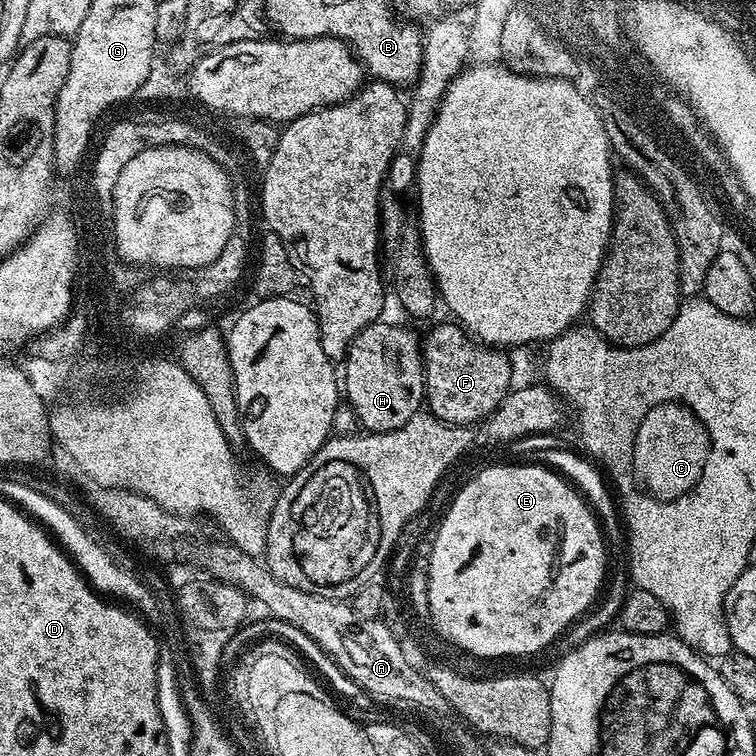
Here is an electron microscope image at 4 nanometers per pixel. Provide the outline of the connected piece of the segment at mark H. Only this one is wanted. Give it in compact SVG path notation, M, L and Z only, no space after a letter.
M377 322L354 338L342 361L342 392L361 429L368 432L398 430L421 411L424 399L422 340L408 328Z

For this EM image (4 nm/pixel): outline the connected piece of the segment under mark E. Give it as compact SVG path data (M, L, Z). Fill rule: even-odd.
M496 464L493 468L484 468L456 497L440 524L440 529L432 536L433 550L429 555L428 600L431 623L452 645L459 641L465 648L475 652L495 653L499 658L506 656L528 656L531 652L540 652L560 631L567 629L573 622L579 621L593 607L592 599L602 592L600 583L605 583L604 556L606 543L601 523L588 506L580 492L552 468L534 464Z

